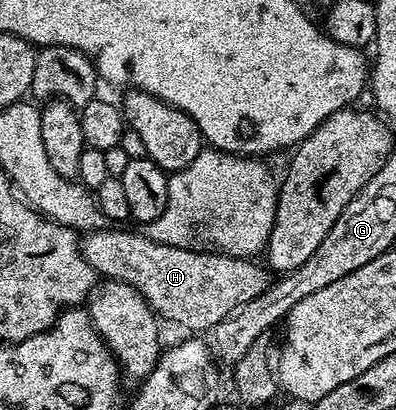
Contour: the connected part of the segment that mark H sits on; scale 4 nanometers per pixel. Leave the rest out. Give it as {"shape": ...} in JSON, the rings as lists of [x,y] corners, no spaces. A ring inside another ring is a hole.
{"shape":[[[102,227],[86,232],[81,241],[82,255],[102,278],[126,281],[143,295],[158,318],[166,317],[185,329],[211,331],[224,317],[251,299],[259,299],[271,284],[270,270],[248,257],[227,257],[220,251],[196,253],[193,247],[180,249],[153,241],[144,232],[124,233],[121,229]]]}

